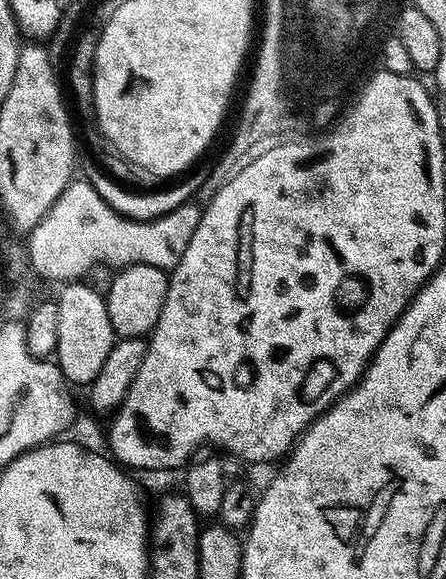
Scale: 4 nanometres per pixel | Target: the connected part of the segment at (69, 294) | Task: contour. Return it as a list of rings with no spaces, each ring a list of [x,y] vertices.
[[[68,281],[61,287],[64,288],[55,300],[58,305],[58,345],[54,359],[69,384],[91,385],[117,340],[110,325],[108,301],[85,281]]]

